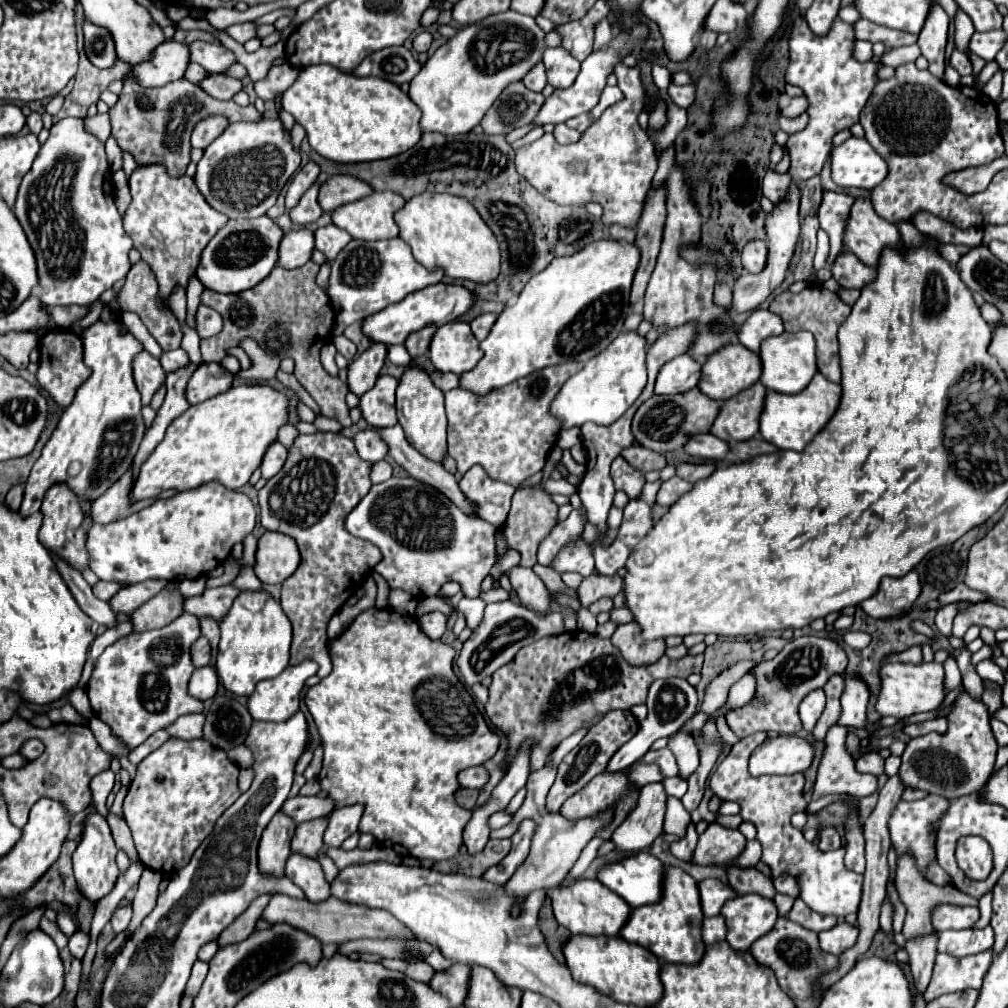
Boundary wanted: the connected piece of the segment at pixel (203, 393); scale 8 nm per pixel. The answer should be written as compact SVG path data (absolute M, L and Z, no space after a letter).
M201 363L197 371L193 373L189 385L187 385L187 397L189 403L203 403L211 399L213 395L225 393L233 387L235 375L225 371L219 363Z

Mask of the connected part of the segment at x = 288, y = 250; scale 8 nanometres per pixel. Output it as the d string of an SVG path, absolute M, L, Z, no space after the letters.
M303 227L303 229L291 231L281 241L279 265L285 269L303 267L307 261L311 261L313 249L315 249L315 235L311 229Z

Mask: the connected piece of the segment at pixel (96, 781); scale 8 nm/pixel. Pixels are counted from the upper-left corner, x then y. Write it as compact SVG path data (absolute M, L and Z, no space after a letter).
M108 769L101 772L97 777L91 779L89 787L91 787L91 795L93 795L93 805L97 807L97 813L101 813L103 817L107 817L107 795L111 793L111 789L115 784L115 774Z

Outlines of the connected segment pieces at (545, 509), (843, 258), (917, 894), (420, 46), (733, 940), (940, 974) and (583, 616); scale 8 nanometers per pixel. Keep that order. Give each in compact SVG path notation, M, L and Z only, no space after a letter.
M541 483L535 485L535 489L529 487L529 489L517 489L515 491L509 517L503 525L503 533L505 533L505 539L507 539L507 547L521 553L519 565L525 565L525 567L535 565L537 547L543 541L543 537L551 531L555 521L557 521L557 505L551 501L551 495L545 489L541 489Z
M839 253L831 271L837 283L847 289L861 289L875 277L875 269L861 263L853 253Z
M903 853L897 857L897 873L895 873L895 885L897 885L897 893L899 893L899 899L903 901L903 905L907 907L907 917L905 917L905 925L903 925L903 935L905 939L909 937L917 937L917 933L929 933L931 927L931 913L937 905L977 905L977 899L967 895L967 893L961 893L959 889L951 887L951 885L945 885L945 887L937 887L933 883L929 883L921 869L917 867L915 859L909 855L909 853Z
M421 31L415 39L413 39L413 49L415 51L429 51L429 45L431 45L431 41L433 41L433 37L431 37L431 33L427 33L427 31Z
M737 895L723 909L727 921L727 943L737 951L747 951L751 945L769 933L779 917L771 899L761 895Z
M991 949L979 955L969 955L965 959L953 959L945 953L937 953L933 977L925 991L925 1001L931 1001L945 993L979 989L991 965L991 959Z
M579 609L579 629L589 631L589 633L595 633L597 629L597 621L587 609Z

